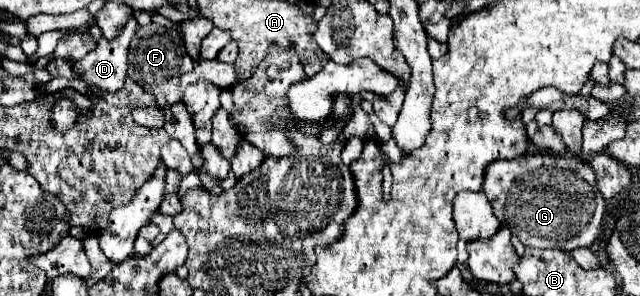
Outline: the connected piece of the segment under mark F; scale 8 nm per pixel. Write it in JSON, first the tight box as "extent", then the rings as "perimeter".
{"extent":[128,24,194,106],"perimeter":[[[148,24],[148,26],[138,26],[134,32],[134,38],[128,48],[128,76],[138,82],[146,92],[154,94],[156,104],[170,106],[178,100],[182,100],[182,90],[178,86],[182,72],[190,72],[194,68],[194,60],[186,54],[186,48],[182,46],[182,34],[178,26],[158,26],[158,24]]]}

